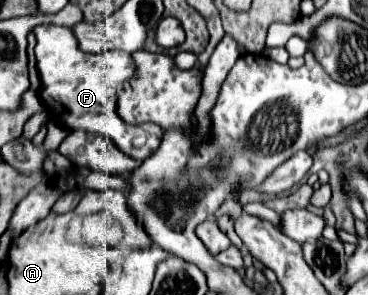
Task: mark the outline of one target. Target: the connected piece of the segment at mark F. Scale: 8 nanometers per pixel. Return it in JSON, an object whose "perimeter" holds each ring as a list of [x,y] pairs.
{"perimeter":[[[38,25],[34,27],[36,35],[36,61],[38,73],[42,79],[40,85],[40,99],[44,101],[50,117],[54,123],[60,123],[68,129],[82,129],[90,133],[104,135],[112,139],[112,143],[126,155],[136,161],[144,161],[150,157],[162,139],[162,127],[156,123],[140,123],[140,125],[126,125],[116,113],[118,101],[118,87],[122,81],[134,75],[132,57],[124,51],[110,51],[110,53],[84,53],[78,49],[78,41],[70,27],[62,25]]]}

